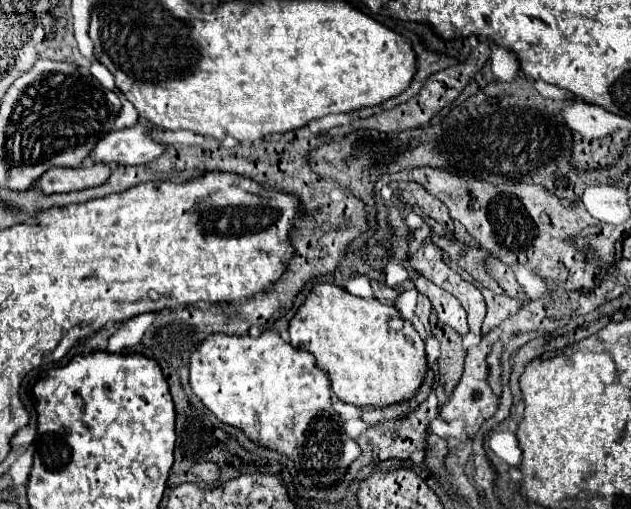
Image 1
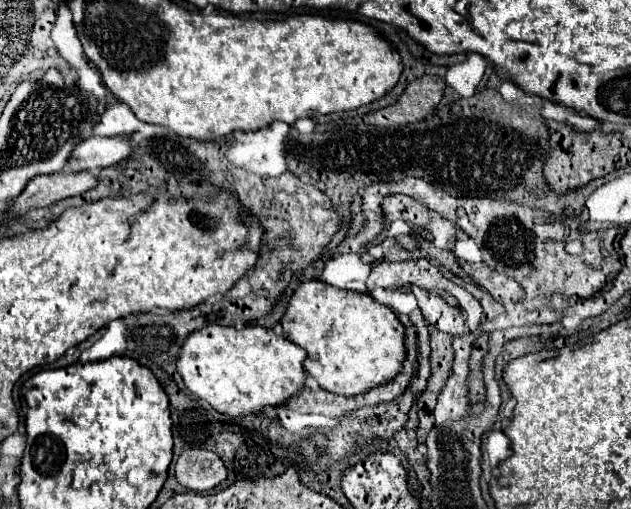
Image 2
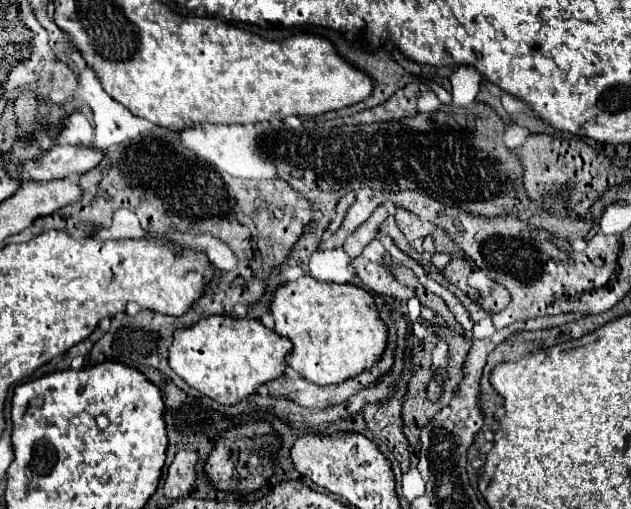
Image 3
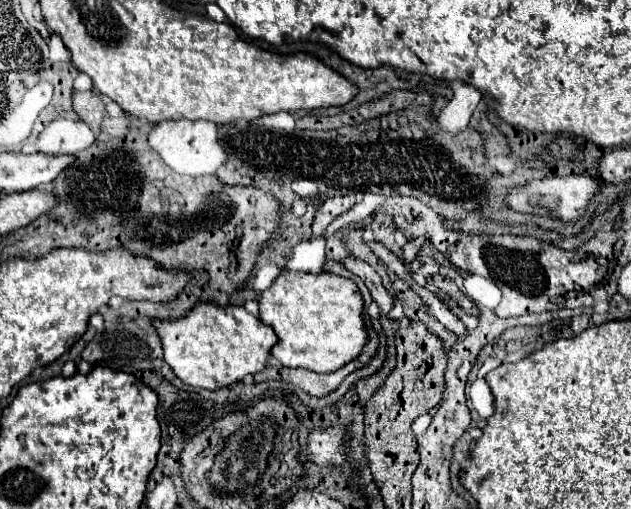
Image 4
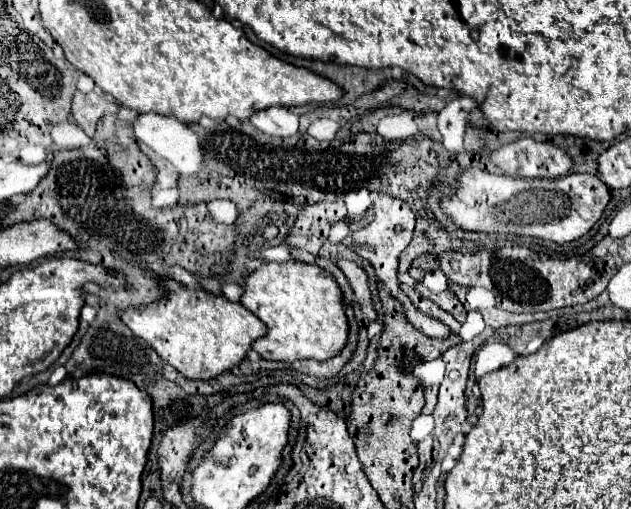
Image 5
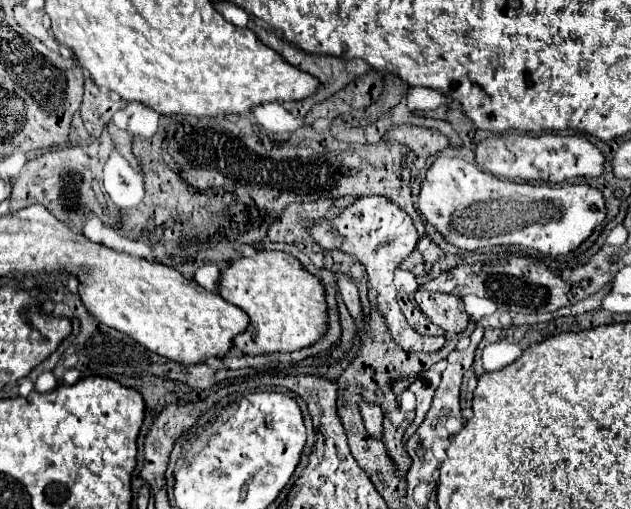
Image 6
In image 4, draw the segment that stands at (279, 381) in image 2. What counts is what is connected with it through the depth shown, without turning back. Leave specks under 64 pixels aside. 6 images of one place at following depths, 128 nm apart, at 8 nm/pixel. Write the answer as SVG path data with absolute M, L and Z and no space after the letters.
M200 302L186 316L176 320L152 320L164 348L164 360L174 374L190 386L216 390L242 380L246 374L260 372L266 366L270 348L278 336L260 318L244 310L244 306L216 306Z

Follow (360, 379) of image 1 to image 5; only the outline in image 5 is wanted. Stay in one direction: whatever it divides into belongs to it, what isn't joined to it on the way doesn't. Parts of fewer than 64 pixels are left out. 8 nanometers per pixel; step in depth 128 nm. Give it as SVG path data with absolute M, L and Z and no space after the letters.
M264 262L264 264L260 264L258 270L252 270L244 278L240 304L244 308L252 310L254 316L258 316L268 328L266 336L262 336L252 346L252 350L256 350L266 360L286 360L286 362L294 362L298 358L326 360L342 350L346 336L348 336L348 322L346 322L346 314L342 310L340 288L332 274L328 274L326 270L312 266L312 264L304 264L304 262L284 262L284 264Z

